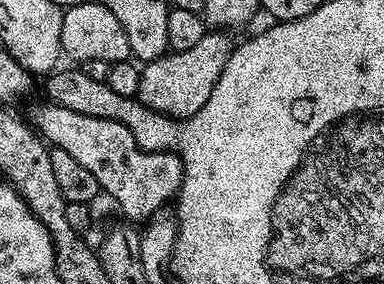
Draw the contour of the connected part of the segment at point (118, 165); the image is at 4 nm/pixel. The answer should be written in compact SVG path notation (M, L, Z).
M41 103L41 107L36 111L36 123L34 122L40 138L52 147L66 149L70 157L76 158L89 173L94 173L94 177L98 177L101 192L105 196L108 194L124 210L125 220L136 225L143 224L156 212L165 210L179 196L180 186L184 180L184 165L179 155L170 151L145 151L134 132L118 121L86 117L82 113L74 113L74 109L62 109L62 105L57 103Z

